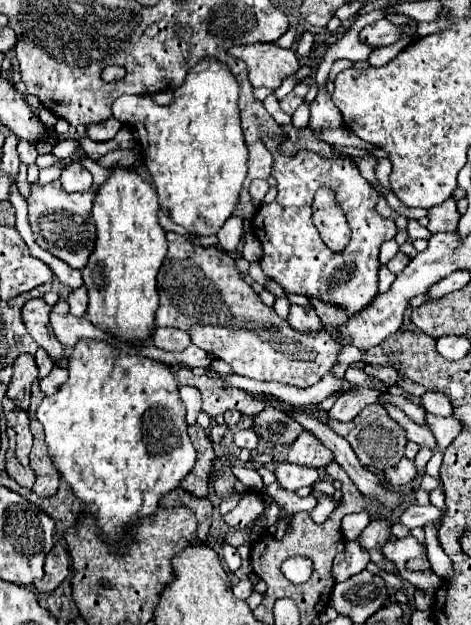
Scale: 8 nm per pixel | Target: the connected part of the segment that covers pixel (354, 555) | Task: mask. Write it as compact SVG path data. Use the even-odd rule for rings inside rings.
M352 539L352 541L346 541L346 549L344 553L336 555L334 559L334 567L332 567L332 577L336 583L340 581L346 581L350 579L352 575L360 573L366 569L370 561L370 555L368 551L364 551L358 543L358 539Z

